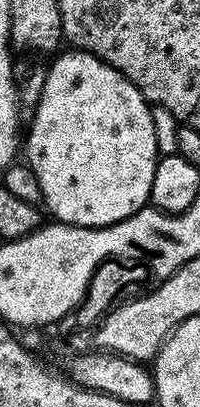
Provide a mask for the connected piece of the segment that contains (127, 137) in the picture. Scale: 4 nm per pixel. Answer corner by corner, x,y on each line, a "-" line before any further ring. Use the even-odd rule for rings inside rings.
67,50
54,57
55,61
50,61
47,77
45,78
44,89
38,104
33,109
35,117
31,120
31,129
25,132
25,152
27,148
26,163
30,165
37,182
40,184
40,194
42,203
47,203
47,208
52,212
54,219
61,224
76,224
78,228
104,228
110,224
121,222
129,218
134,212
148,207
151,198
151,187
153,186
153,170
155,161
161,155
159,140
155,137
155,120
151,117
152,105
147,103
147,99
133,86
133,82
125,79
113,66
109,66
101,58
97,58
91,52
81,52
78,50

